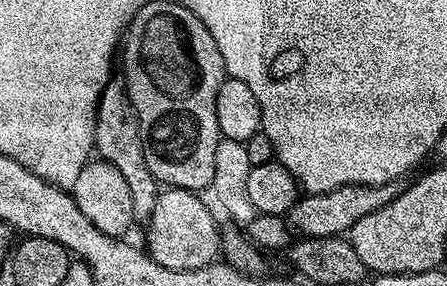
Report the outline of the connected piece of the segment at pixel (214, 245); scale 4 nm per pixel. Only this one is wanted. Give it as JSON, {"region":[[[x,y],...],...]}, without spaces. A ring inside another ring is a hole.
{"region":[[[166,188],[159,193],[156,208],[152,208],[152,216],[145,227],[144,243],[156,264],[173,270],[195,270],[211,265],[219,257],[220,225],[213,212],[198,198],[201,197],[193,190]]]}

